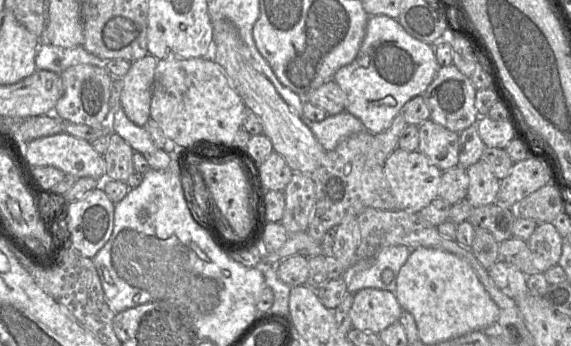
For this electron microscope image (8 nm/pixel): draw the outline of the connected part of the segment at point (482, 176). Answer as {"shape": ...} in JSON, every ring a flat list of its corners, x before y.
{"shape":[[478,161,466,169,468,189,466,199,475,207,493,204,497,201,500,180,493,174,490,166]]}

